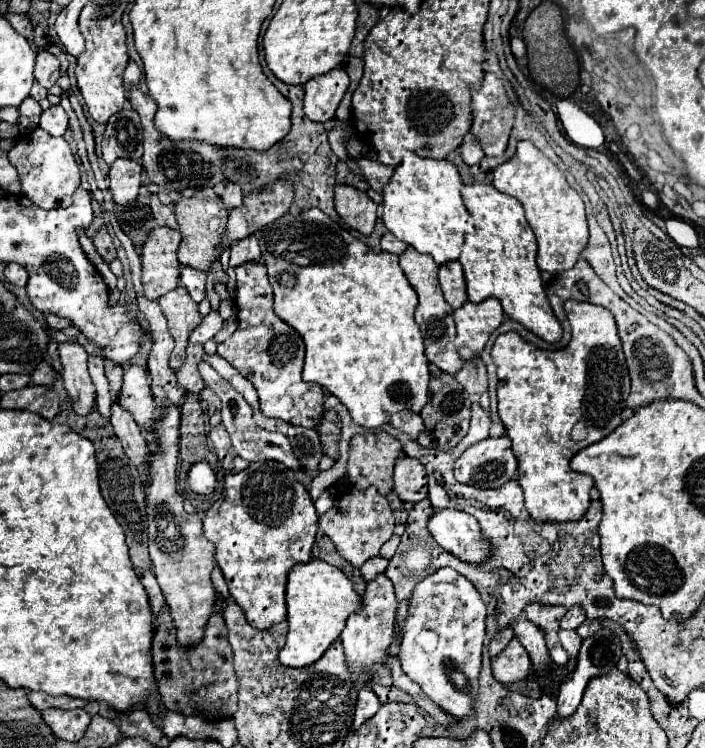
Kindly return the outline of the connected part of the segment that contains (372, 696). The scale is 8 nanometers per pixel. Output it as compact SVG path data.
M370 687L360 689L358 693L358 703L356 703L356 713L354 713L354 723L352 729L356 731L364 721L368 721L372 715L376 715L376 711L380 709L380 701L376 697L376 693Z

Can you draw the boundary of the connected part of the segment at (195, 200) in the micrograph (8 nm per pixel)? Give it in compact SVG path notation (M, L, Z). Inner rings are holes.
M204 187L202 197L196 195L196 197L182 199L174 205L174 211L176 211L176 219L180 223L180 233L182 233L182 245L178 251L178 261L186 267L200 269L200 271L208 273L212 263L220 257L218 247L222 243L222 235L224 235L226 225L228 225L228 215L230 215L228 209L224 207L222 199L214 193L214 189Z

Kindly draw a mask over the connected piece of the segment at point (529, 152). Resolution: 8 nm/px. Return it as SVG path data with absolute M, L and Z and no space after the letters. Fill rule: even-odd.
M520 141L516 155L492 171L494 187L520 201L538 239L538 267L550 275L558 275L576 265L582 249L588 245L588 225L582 197L568 185L566 175L530 141Z

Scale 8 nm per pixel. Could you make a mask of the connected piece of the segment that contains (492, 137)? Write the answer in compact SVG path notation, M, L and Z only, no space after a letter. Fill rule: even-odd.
M486 73L482 87L472 89L472 133L488 157L502 155L514 125L514 105L506 95L502 79Z

